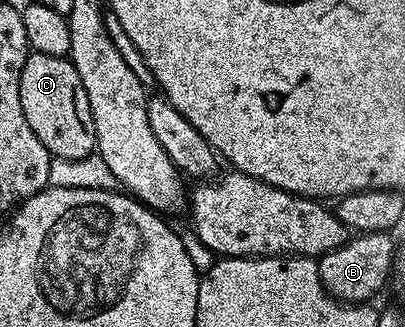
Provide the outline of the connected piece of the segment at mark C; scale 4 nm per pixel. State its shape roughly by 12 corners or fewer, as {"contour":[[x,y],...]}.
{"contour":[[31,52],[20,106],[51,157],[95,155],[88,94],[69,58]]}

